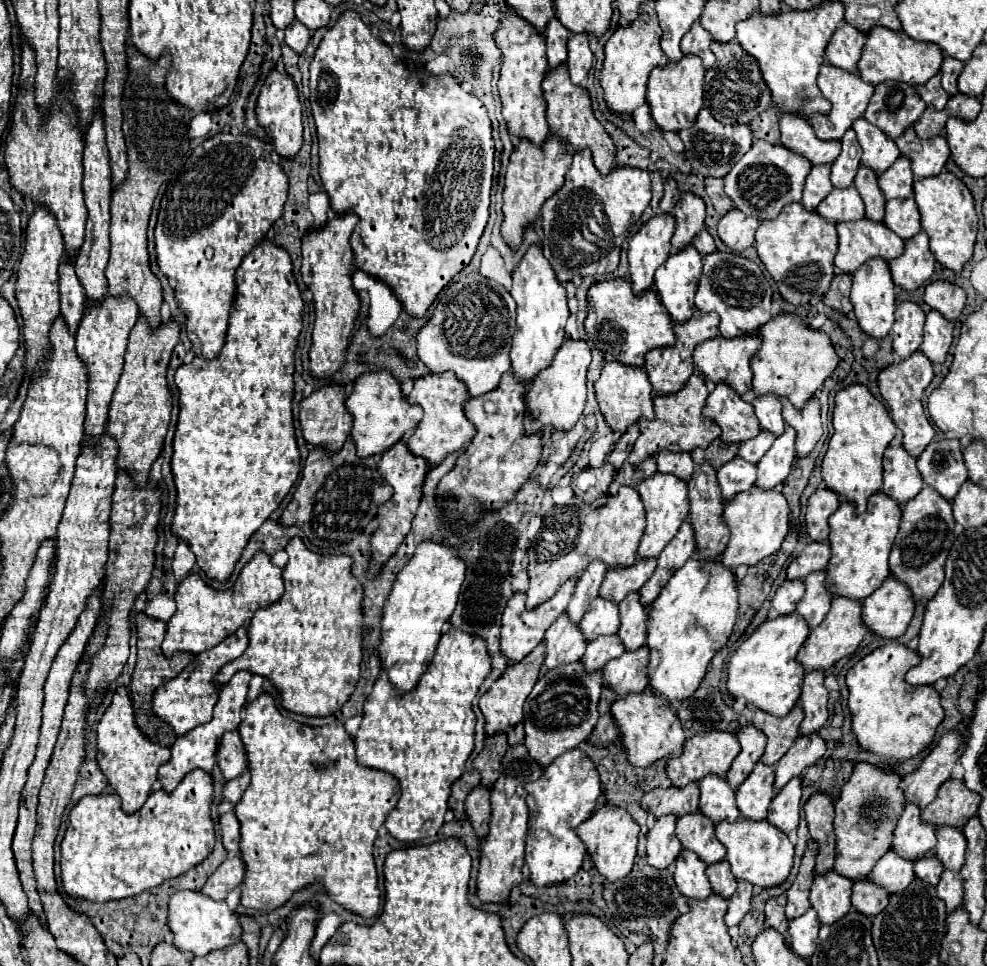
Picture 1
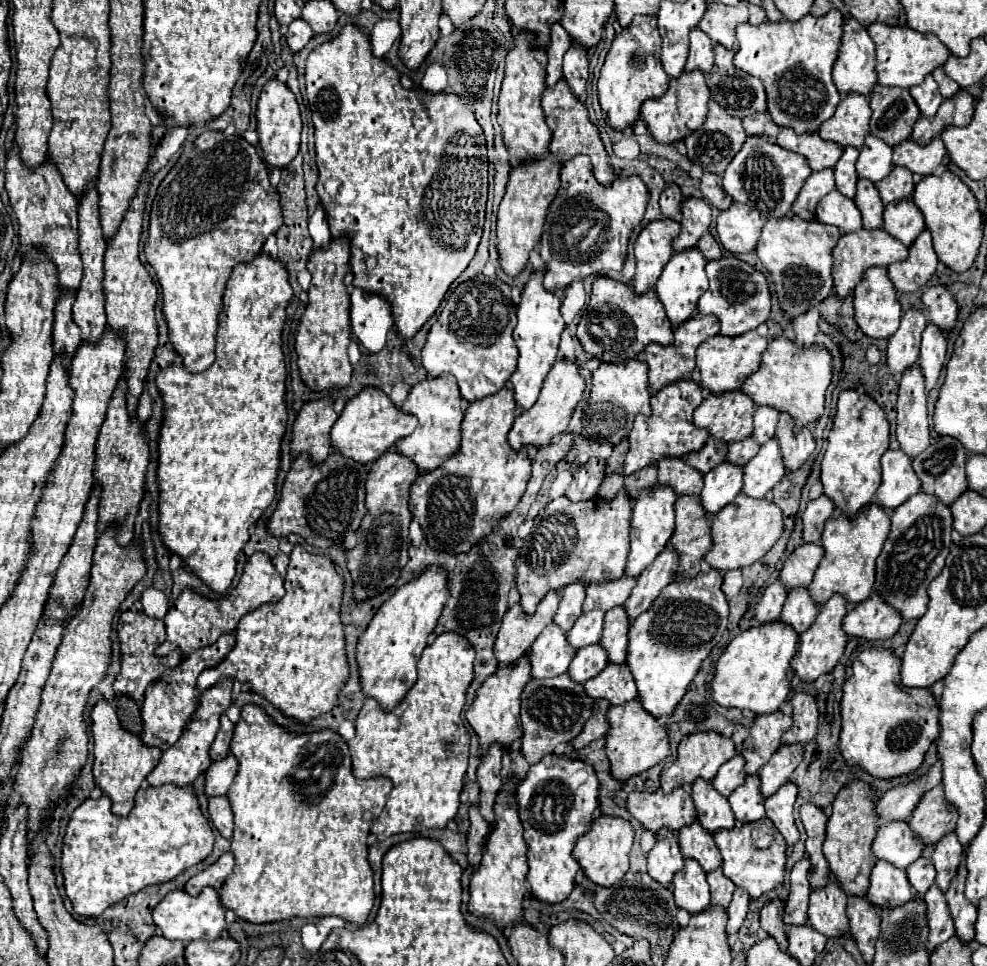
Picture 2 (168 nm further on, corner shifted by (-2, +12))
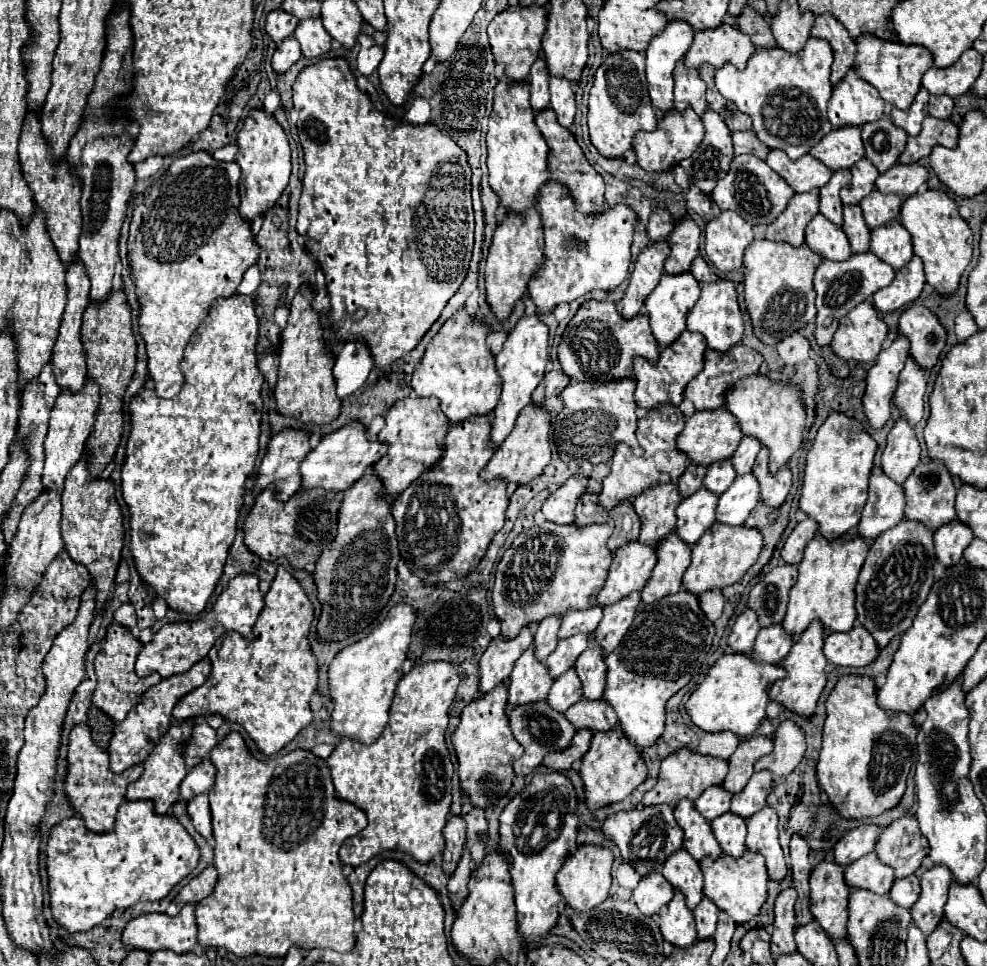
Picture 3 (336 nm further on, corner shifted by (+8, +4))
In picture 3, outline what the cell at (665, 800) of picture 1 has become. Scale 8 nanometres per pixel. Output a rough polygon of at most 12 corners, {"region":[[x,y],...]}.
{"region":[[674,808],[610,814],[602,826],[640,876],[682,848]]}

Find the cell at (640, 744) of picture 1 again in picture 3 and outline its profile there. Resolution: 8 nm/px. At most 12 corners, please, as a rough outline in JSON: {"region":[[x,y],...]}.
{"region":[[622,728],[596,732],[580,774],[594,812],[630,796],[648,768]]}

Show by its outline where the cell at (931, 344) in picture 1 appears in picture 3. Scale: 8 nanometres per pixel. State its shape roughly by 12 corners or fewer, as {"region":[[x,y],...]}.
{"region":[[908,356],[894,402],[912,426],[924,414],[928,372]]}

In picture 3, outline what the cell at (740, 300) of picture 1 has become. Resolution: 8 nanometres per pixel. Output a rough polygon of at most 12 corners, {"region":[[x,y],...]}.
{"region":[[732,280],[702,284],[686,328],[726,352],[744,334]]}

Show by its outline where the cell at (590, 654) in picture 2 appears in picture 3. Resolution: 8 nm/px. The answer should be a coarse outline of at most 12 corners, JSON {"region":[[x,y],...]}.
{"region":[[570,668],[552,684],[548,704],[566,712],[580,698],[580,676]]}

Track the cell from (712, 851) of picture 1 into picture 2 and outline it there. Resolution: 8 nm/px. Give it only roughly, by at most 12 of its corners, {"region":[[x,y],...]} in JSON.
{"region":[[698,822],[678,838],[684,858],[704,872],[720,868],[714,836]]}

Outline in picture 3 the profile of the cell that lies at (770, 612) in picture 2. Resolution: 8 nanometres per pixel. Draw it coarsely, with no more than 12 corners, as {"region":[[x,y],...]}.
{"region":[[752,608],[734,622],[728,646],[752,652],[760,622]]}

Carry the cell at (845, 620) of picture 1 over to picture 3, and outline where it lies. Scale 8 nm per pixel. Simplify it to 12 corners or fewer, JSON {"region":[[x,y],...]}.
{"region":[[816,620],[782,660],[770,698],[812,716],[826,686],[824,628]]}

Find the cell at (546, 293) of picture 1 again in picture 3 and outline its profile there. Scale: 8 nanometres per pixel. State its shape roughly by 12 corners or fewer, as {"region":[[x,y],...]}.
{"region":[[522,316],[496,370],[502,396],[492,418],[500,444],[530,404],[548,362],[548,326]]}

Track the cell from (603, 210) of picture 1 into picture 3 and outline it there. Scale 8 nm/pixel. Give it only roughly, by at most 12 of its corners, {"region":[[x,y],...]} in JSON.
{"region":[[548,180],[538,198],[538,312],[626,280],[636,214],[576,210]]}

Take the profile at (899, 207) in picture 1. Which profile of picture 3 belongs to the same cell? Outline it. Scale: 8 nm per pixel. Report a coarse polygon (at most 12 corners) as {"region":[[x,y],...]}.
{"region":[[896,220],[872,230],[870,250],[900,270],[914,256]]}

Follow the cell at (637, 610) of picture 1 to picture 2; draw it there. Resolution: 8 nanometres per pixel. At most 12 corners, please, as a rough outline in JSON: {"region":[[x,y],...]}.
{"region":[[622,606],[606,612],[598,644],[610,664],[624,662],[628,628]]}

